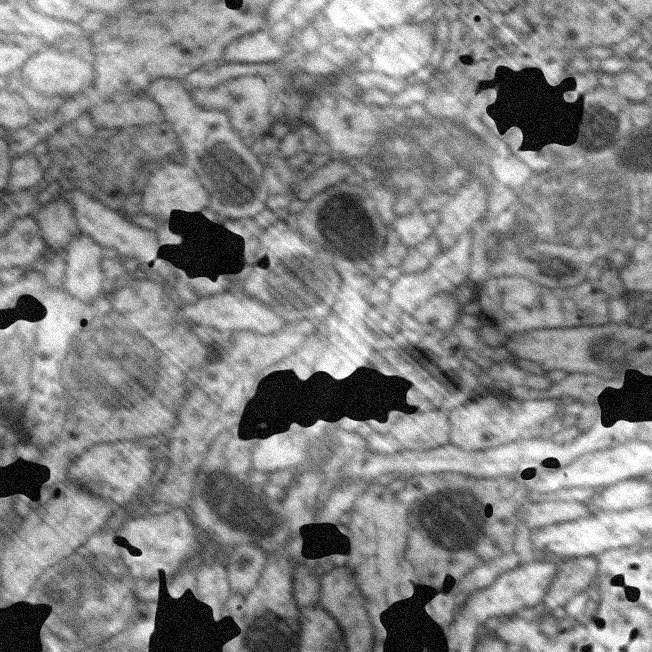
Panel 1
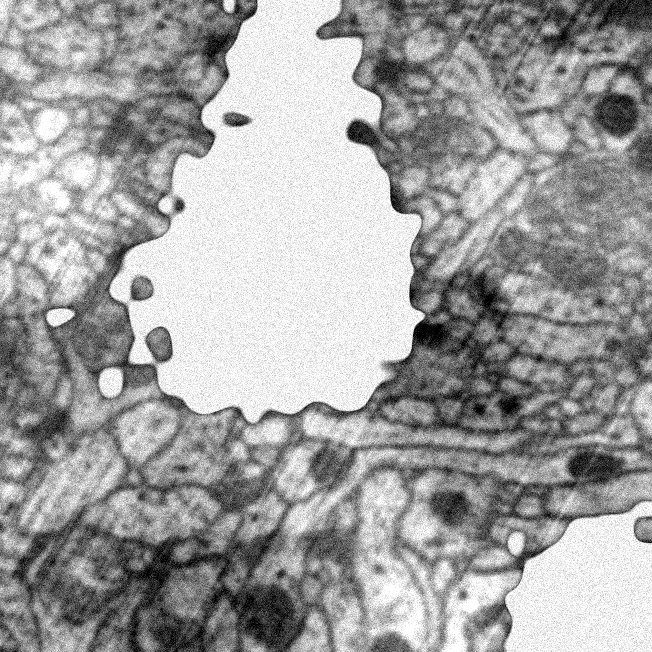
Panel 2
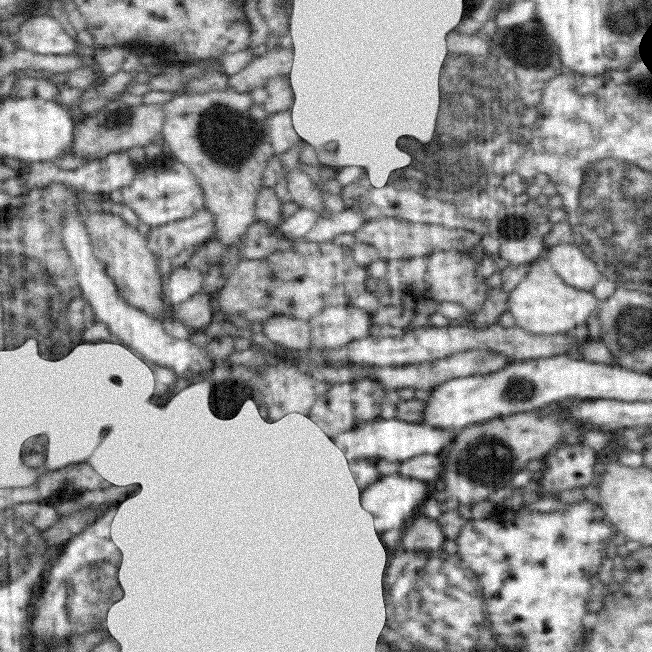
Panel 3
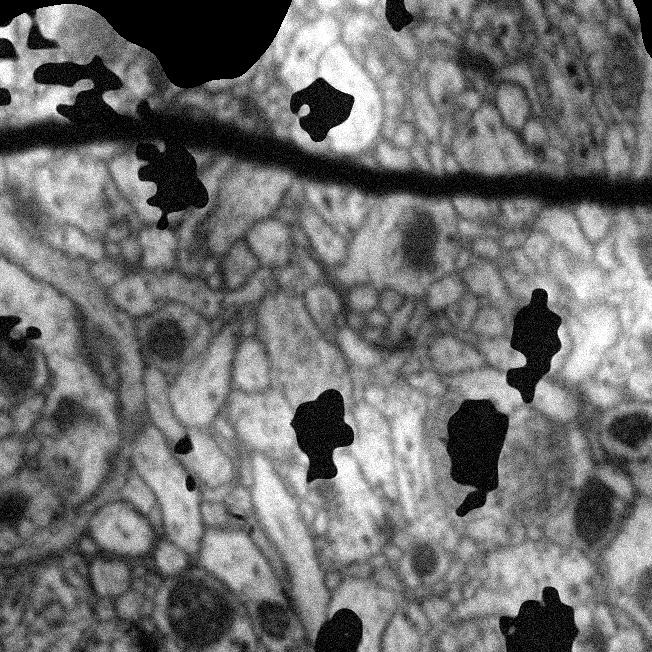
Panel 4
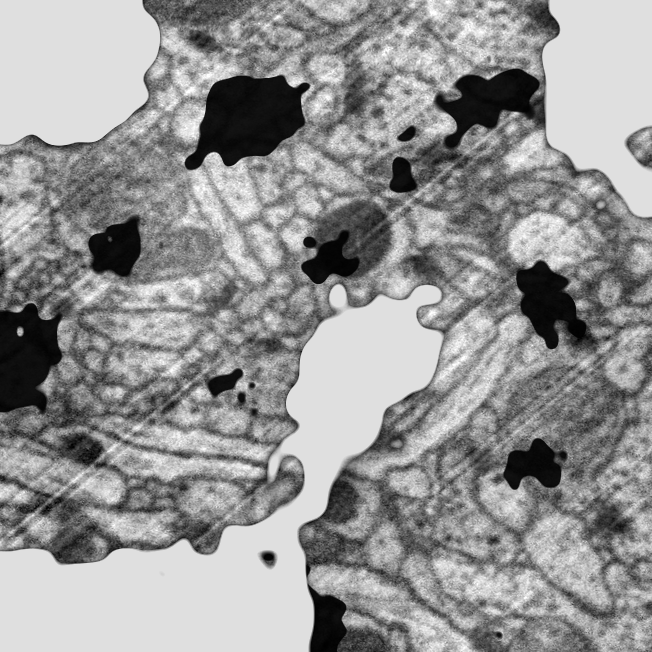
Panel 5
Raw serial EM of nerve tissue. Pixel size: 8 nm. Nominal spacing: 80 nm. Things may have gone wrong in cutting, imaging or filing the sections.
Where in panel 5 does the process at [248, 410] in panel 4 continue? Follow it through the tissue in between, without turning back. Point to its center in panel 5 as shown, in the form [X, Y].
[233, 421]

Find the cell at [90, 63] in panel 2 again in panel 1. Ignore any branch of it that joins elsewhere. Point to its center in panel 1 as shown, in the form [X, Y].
[52, 71]

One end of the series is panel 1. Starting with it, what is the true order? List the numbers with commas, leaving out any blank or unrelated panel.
1, 2, 5, 3, 4

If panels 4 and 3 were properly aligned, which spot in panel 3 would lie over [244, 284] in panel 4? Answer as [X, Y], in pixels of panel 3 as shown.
[210, 313]

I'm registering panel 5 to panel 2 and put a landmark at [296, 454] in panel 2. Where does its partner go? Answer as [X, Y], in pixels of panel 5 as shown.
[366, 496]

